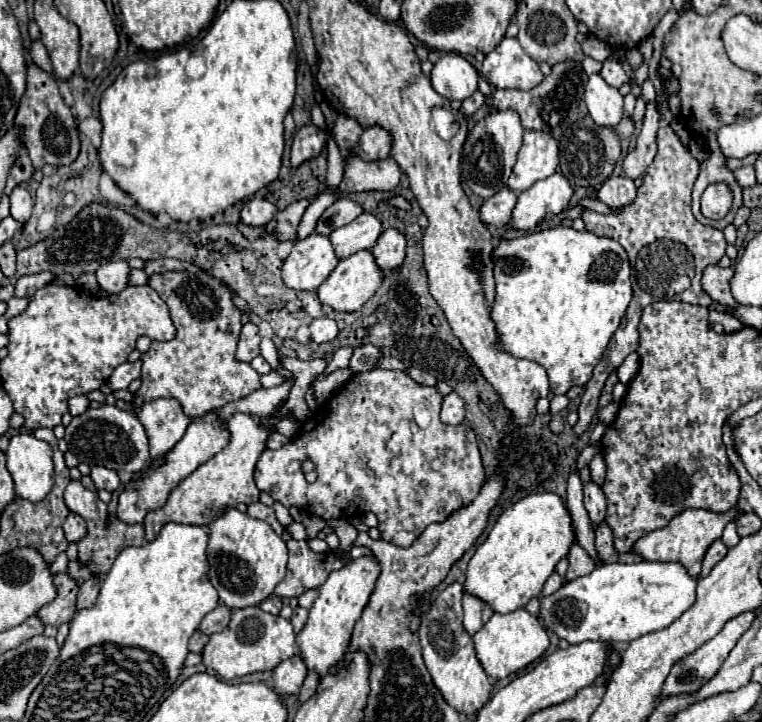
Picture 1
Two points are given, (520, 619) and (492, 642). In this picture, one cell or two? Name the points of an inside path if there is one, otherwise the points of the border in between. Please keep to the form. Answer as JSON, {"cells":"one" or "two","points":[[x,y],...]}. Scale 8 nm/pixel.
{"cells":"one","points":[[509,636]]}

